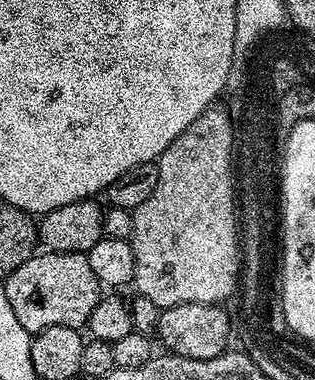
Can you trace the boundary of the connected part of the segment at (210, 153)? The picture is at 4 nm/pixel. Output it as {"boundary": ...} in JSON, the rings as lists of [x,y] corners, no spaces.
{"boundary":[[[208,113],[204,118],[200,118],[195,126],[192,126],[188,133],[168,150],[164,155],[164,160],[157,163],[161,173],[160,186],[150,199],[146,199],[143,204],[138,204],[138,208],[132,211],[132,236],[131,243],[134,248],[134,290],[137,295],[146,300],[154,300],[154,304],[161,308],[177,306],[178,304],[222,304],[223,297],[231,290],[232,279],[236,275],[236,250],[235,239],[233,237],[232,224],[232,201],[231,190],[229,189],[228,178],[228,147],[229,133],[228,122],[225,122],[223,114]]]}

